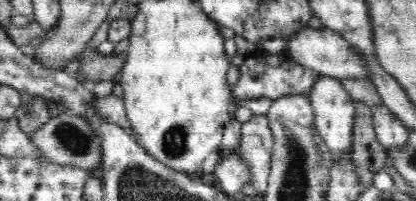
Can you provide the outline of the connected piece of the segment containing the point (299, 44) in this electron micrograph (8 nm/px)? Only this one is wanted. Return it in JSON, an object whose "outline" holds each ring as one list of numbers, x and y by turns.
{"outline":[[304,27,287,38,285,57,290,57,298,64,314,69,320,74,337,79,368,79,367,71,360,55,352,49,351,44,332,29,312,29]]}

